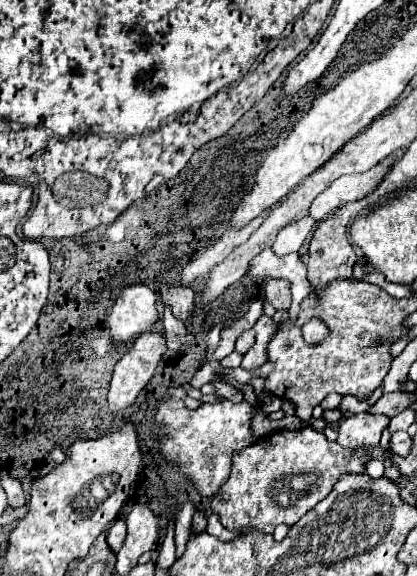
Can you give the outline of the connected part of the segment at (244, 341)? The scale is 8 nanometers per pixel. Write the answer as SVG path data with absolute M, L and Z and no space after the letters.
M245 331L245 333L237 339L237 343L235 343L235 351L247 353L247 349L253 345L253 341L255 341L255 331Z

